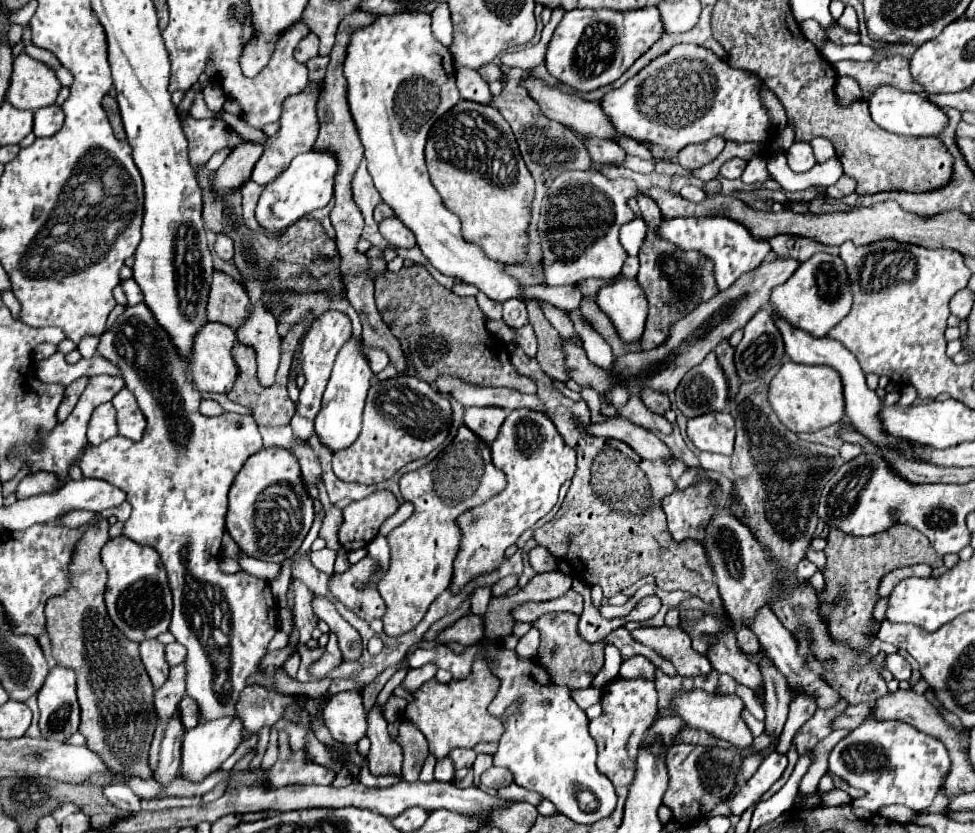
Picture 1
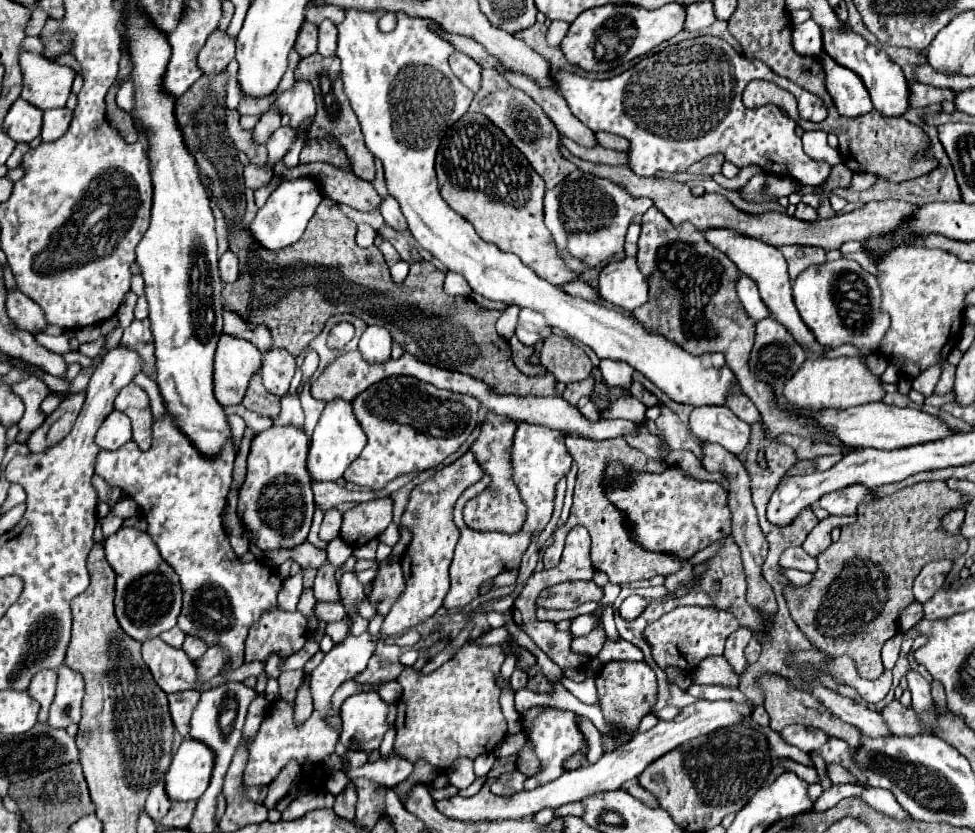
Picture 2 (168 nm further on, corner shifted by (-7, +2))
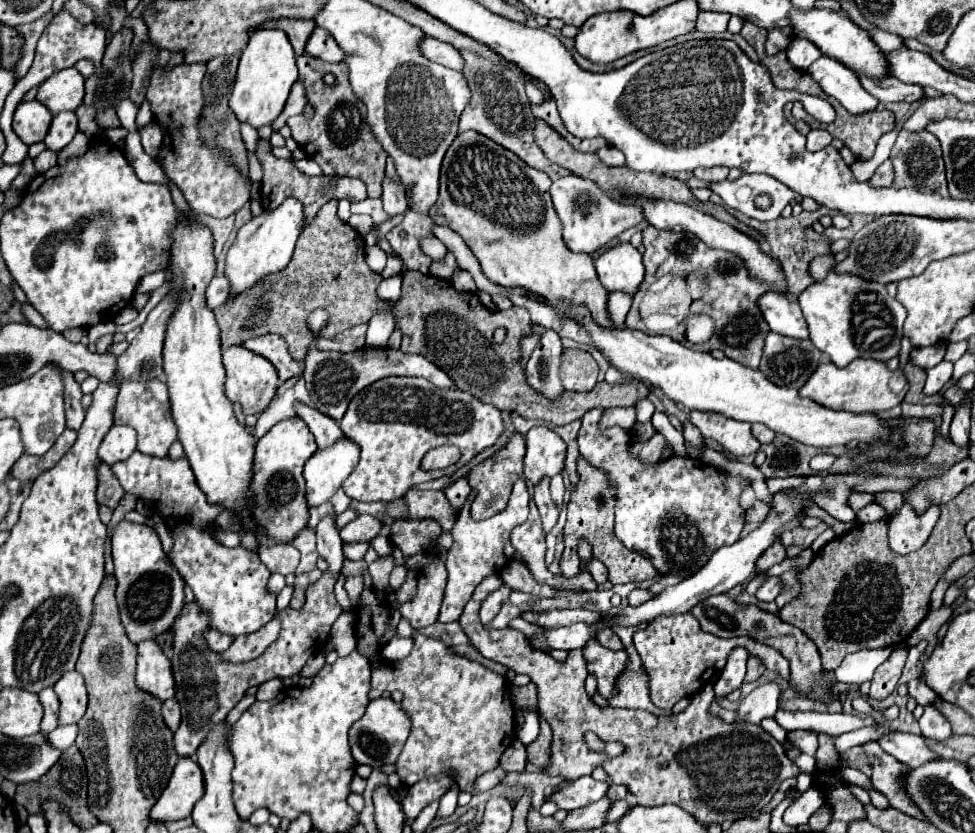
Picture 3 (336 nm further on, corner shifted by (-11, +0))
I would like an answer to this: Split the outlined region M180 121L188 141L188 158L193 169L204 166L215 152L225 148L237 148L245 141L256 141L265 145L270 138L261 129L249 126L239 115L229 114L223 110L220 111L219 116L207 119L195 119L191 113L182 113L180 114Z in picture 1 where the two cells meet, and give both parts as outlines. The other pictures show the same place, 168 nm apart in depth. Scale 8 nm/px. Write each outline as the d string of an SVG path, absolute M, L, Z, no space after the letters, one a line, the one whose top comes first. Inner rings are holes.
M222 110L219 113L219 118L223 120L223 122L226 122L227 126L233 128L233 130L235 130L241 138L245 138L246 141L256 141L265 145L268 138L270 138L261 129L256 129L249 126L249 124L247 124L239 115L236 116L229 114Z
M182 113L180 121L188 141L188 158L193 169L204 166L215 152L237 148L246 141L219 116L195 119L191 113Z

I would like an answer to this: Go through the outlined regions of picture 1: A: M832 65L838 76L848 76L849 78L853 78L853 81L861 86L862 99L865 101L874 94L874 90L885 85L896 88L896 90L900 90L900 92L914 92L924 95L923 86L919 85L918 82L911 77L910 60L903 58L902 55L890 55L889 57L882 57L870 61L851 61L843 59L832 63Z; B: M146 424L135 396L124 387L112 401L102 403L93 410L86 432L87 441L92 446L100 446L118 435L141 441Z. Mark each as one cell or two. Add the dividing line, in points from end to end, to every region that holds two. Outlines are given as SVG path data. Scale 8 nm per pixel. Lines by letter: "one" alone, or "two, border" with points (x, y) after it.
A: one
B: two, border (112, 401), (115, 418), (118, 434)

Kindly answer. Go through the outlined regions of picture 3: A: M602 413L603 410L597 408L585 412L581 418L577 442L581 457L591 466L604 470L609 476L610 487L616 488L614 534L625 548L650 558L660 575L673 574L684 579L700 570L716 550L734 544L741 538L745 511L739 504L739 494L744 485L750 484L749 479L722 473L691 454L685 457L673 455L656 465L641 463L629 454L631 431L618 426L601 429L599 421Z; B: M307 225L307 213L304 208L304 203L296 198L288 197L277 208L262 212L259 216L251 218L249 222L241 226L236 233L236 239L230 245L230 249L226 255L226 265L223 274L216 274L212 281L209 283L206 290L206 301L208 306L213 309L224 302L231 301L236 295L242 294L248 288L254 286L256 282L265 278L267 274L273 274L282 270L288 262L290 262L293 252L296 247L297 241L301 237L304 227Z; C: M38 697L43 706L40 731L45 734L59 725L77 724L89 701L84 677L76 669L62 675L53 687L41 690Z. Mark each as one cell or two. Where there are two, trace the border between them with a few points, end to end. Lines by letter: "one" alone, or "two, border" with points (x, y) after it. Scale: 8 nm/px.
A: one
B: two, border (223, 273), (230, 283), (230, 292), (226, 298), (227, 300)
C: two, border (53, 686), (59, 701), (57, 717), (59, 724)

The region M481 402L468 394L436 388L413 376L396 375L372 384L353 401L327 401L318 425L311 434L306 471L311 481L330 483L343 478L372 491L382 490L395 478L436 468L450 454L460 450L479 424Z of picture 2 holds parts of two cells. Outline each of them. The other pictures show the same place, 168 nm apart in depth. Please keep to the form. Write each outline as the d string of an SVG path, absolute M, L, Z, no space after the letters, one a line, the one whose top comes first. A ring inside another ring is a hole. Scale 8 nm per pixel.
M407 375L384 378L358 394L351 403L352 411L362 427L367 443L360 456L344 472L343 479L372 491L382 490L388 482L404 474L420 473L436 468L450 454L459 451L474 428L478 426L478 412L481 407L481 402L473 396L436 388L428 382Z
M342 399L327 401L318 425L314 427L314 433L311 434L306 460L306 471L311 481L330 483L343 478L344 472L360 456L366 443L366 436L352 411L351 401Z

